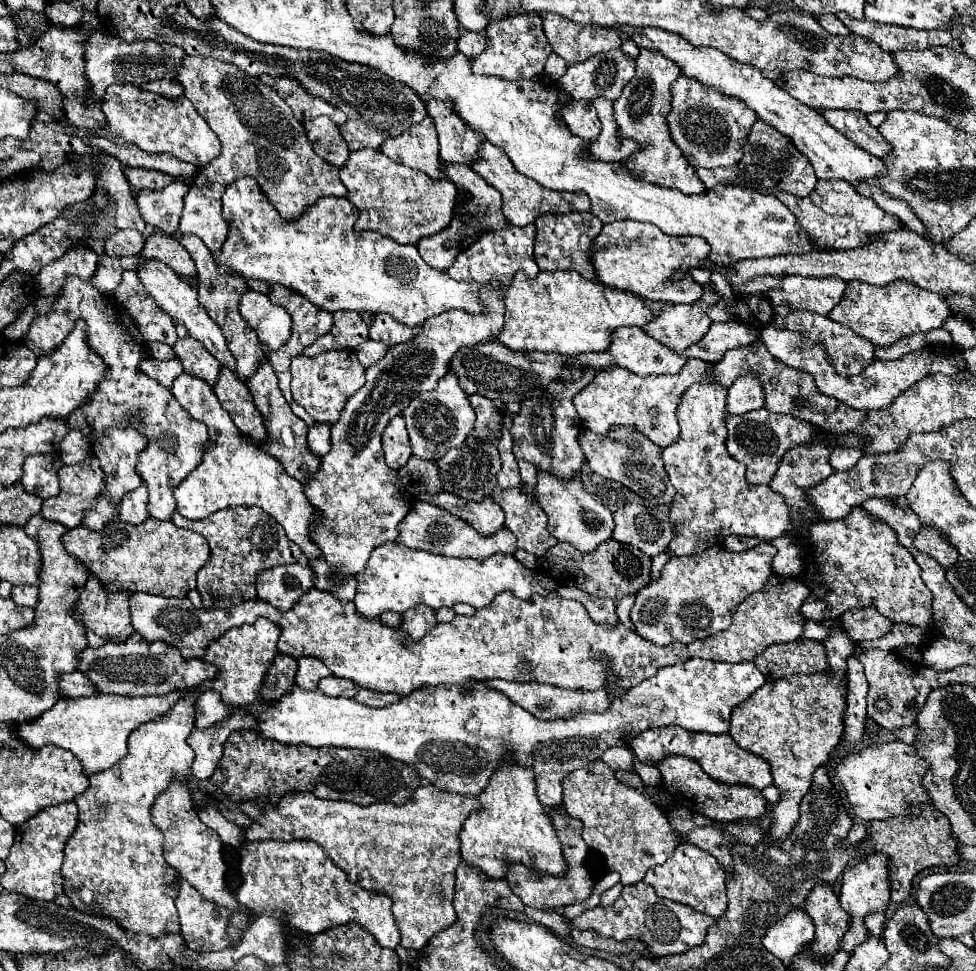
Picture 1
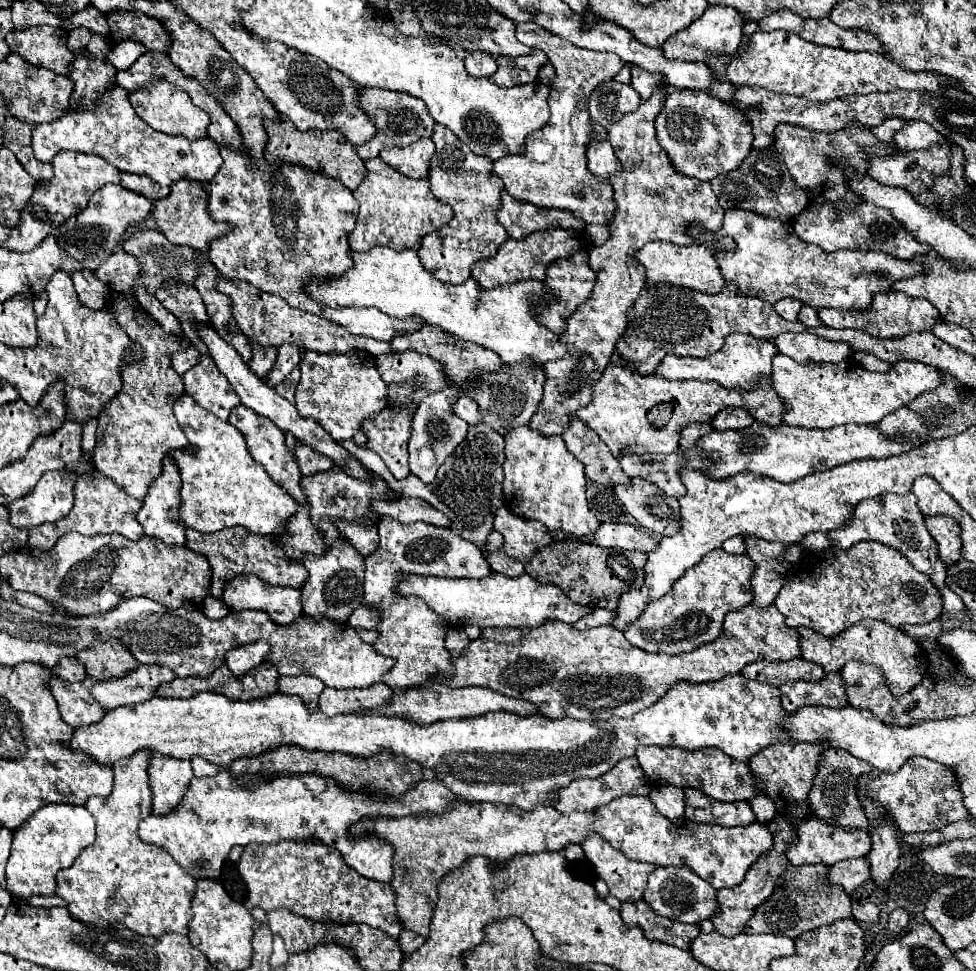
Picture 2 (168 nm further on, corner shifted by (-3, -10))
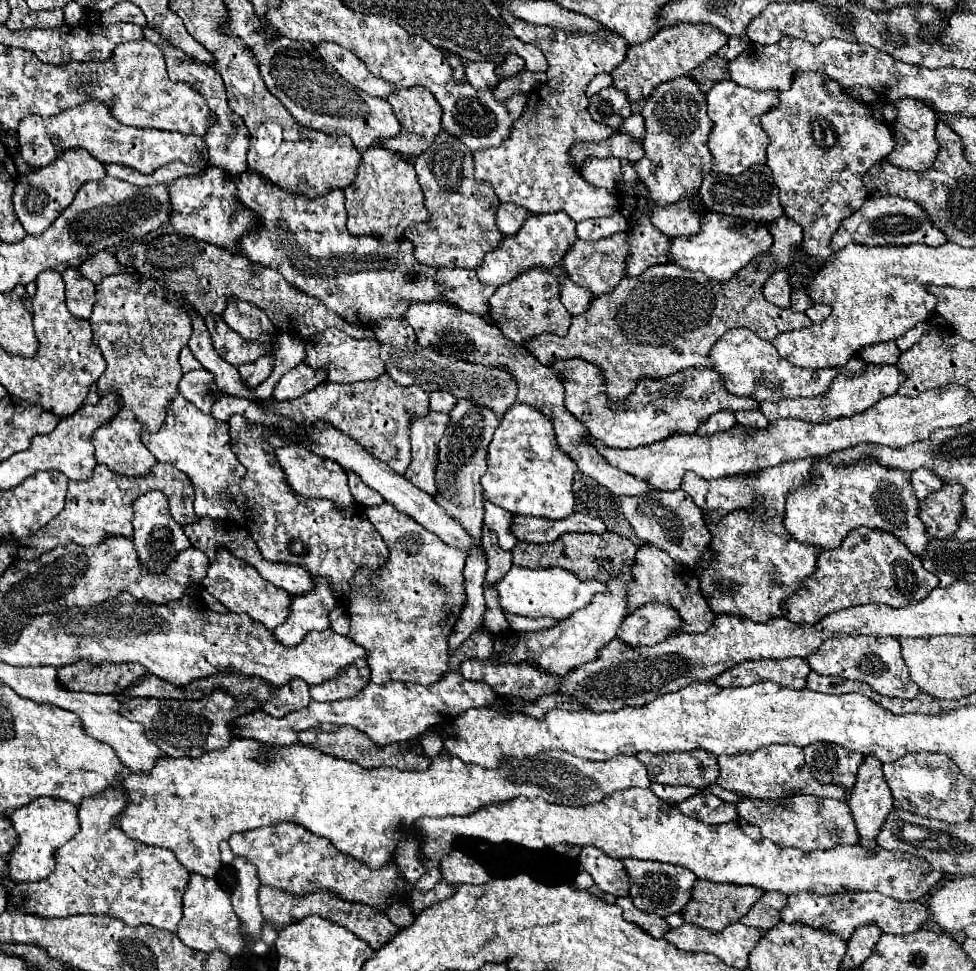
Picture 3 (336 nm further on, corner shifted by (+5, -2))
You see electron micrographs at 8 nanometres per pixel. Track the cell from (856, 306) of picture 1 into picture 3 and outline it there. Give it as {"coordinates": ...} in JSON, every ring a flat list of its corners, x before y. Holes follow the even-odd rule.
{"coordinates":[[812,304,806,310,806,316,814,322,814,324,822,324,828,316,830,316,830,306,828,304]]}

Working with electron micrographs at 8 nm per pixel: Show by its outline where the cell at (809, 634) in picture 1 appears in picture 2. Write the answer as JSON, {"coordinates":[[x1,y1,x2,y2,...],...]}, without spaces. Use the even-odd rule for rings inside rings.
{"coordinates":[[860,620,834,638,816,634,814,630,808,630,808,628,798,628,798,634,800,634,800,652,802,652,804,660,820,664,824,668,824,672,838,672,850,660,870,662,884,672,884,678,886,678,892,694,896,694,896,696,900,696,900,694,912,690,916,684,920,684,920,680,924,678,924,670,928,668,926,656,924,656,922,648,914,642,914,638,908,638,908,634,892,628,890,624,886,624,882,620]]}

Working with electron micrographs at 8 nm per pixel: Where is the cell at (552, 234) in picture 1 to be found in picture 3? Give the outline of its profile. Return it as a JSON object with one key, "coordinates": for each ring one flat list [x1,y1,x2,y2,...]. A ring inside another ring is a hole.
{"coordinates":[[532,268,524,274,520,274,510,284,500,286,494,296,490,298,490,316,496,328,504,332,504,336,516,344,526,346,528,340,548,332,556,336,564,336,570,326,572,314,564,310,560,302,560,290,558,290,558,276,556,270,540,270]]}

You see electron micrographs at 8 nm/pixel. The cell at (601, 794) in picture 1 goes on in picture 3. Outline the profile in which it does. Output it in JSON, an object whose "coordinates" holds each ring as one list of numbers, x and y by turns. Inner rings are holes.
{"coordinates":[[584,846,578,860,584,866,584,870,592,876,598,890,614,896,628,896,630,882,620,860,606,856,594,846]]}

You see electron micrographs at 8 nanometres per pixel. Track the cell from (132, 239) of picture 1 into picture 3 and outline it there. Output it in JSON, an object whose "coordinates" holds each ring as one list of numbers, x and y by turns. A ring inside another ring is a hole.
{"coordinates":[[100,252,100,254,94,254,92,258,88,258,84,262,84,266,78,266,80,274,84,278,88,278,92,284,100,284,102,278,106,276,112,276,112,274,122,274,122,272,134,272,132,268,126,268,122,266,110,252]]}

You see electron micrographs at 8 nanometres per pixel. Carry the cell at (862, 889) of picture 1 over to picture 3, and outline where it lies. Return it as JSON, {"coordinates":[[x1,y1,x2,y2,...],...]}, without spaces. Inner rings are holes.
{"coordinates":[[868,756,856,774,856,784,850,790,850,810,858,826,860,844,872,852,876,848,876,834,884,818,894,808,894,798,882,776,882,762]]}

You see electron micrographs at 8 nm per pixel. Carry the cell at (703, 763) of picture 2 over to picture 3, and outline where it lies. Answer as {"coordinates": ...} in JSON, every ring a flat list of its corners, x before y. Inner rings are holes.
{"coordinates":[[696,750,682,754,652,754,638,752,636,758,646,766,652,782,660,782,664,786,692,786,706,788,716,782,718,762,716,756]]}

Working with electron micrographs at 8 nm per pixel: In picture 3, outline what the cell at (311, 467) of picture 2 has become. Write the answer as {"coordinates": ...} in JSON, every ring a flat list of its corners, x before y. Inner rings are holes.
{"coordinates":[[282,446,278,448,276,452,276,458,284,470,284,476,286,476,286,482,290,484,290,488,304,496,304,498,326,498,326,500,332,500,336,510,344,510,348,506,354,504,354,498,348,490,348,478,346,478,346,472,332,460,328,458,320,458,318,454,312,454,312,450,304,448,304,446]]}

